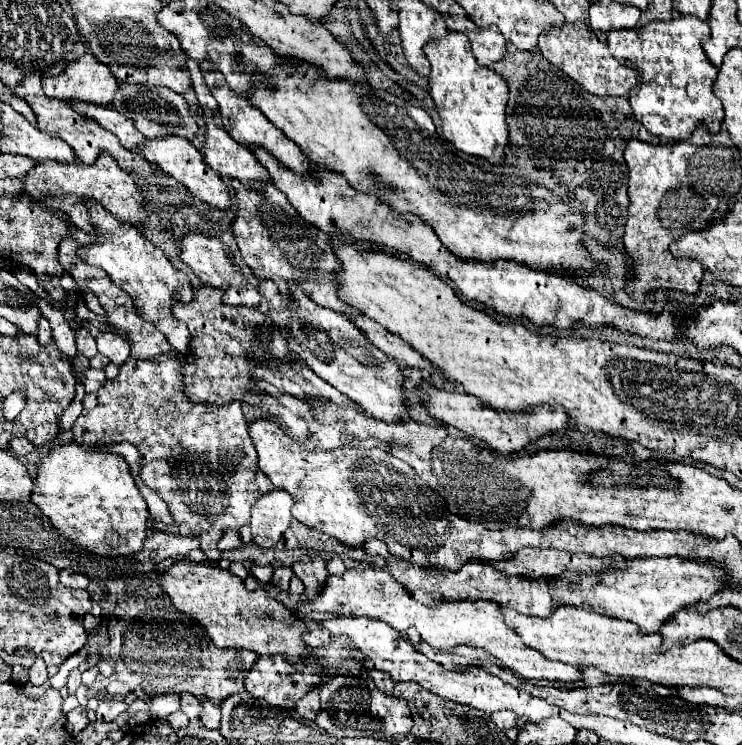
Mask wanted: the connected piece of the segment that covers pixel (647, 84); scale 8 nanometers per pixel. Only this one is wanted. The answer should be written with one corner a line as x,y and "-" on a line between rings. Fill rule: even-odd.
679,16
669,22
649,22
643,28
625,28
607,32
611,54
623,64
639,72
639,82
629,92
633,118
651,134
671,142
685,140
697,124
705,124
711,132
721,130
723,104
715,100
713,82
717,68
703,52
703,40
709,38
709,24
695,16

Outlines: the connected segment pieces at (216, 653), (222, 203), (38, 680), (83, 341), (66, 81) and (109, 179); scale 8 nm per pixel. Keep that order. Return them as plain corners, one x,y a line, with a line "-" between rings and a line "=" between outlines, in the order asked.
213,648
209,654
207,654
207,660
205,660
205,670
203,670
203,690
197,694
199,702
203,704
203,724
207,728
219,728
219,716
221,716
221,710
219,704
223,702
225,696
231,696
231,694
237,694
237,692
243,692
243,680
247,678
247,672
251,670
251,666
255,664
259,656
251,650
235,650
235,648
=
169,136
167,140
145,140
145,144
141,144
139,150
149,162
157,164
159,170
167,172
177,182
187,186
195,198
199,198
199,200
203,200
209,206
215,206
219,210
229,210
231,208
231,194
229,194
227,184
221,180
221,176
217,172
213,172
205,164
203,154
189,140
183,140
183,138
177,138
177,136
=
35,660
33,666
29,668
29,682
35,684
35,686
41,686
41,684
47,682
47,678
49,676
47,676
47,668
45,668
43,660
=
77,330
77,350
79,350
83,356
87,356
87,358
91,358
91,356
97,354
95,338
93,338
87,330
=
85,52
69,64
57,78
43,78
43,90
51,98
77,100
85,104
111,106
121,82
111,74
107,64
101,64
93,52
=
103,152
93,166
87,166
79,160
71,164
43,160
35,168
31,168
31,172
27,172
23,180
25,180
27,194
31,198
35,198
45,208
65,210
71,216
71,220
77,224
77,228
81,228
87,234
93,234
93,228
95,228
95,224
91,224
89,210
85,206
87,200
95,200
103,204
107,210
113,212
113,216
123,218
125,222
131,222
135,226
147,224
151,216
151,212
147,210
149,202
143,198
143,188
139,188
133,182
133,178
127,172
123,172
107,152

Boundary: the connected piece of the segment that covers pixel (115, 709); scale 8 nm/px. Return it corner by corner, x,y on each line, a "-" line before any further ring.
107,700
107,702
99,702
97,706
97,720
99,722
111,722
127,710
128,705
125,702
115,702
115,700

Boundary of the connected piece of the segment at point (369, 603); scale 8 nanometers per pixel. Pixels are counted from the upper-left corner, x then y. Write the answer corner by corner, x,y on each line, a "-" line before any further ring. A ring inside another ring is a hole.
367,566
367,568
347,570
343,578
329,576
323,592
317,598
299,604
297,620
323,622
335,616
353,616
353,618
367,616
373,620
383,620
399,632
405,632
409,626
415,626
421,638
437,650
447,650
459,644
467,644
491,654
497,662
501,662
503,666
507,666
509,670
513,670
515,674
527,680
547,680
562,685
577,684
583,680
583,674
577,668
567,666
563,662
553,662
543,654
539,654
535,648
527,646
519,638
519,634
505,622
499,606
501,604
487,600
463,600
453,604
445,602
439,604
437,608
429,608
419,604
411,596
411,592
407,592
407,588
403,588
403,584
399,584
387,570

